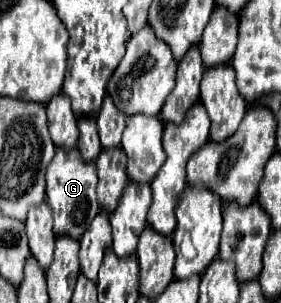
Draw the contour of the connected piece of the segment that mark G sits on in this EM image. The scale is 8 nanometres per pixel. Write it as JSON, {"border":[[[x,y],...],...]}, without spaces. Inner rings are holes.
{"border":[[[56,148],[54,160],[46,174],[46,202],[54,210],[54,234],[70,236],[80,240],[84,230],[90,226],[90,220],[100,212],[96,198],[96,164],[82,160],[78,148],[64,150]]]}

